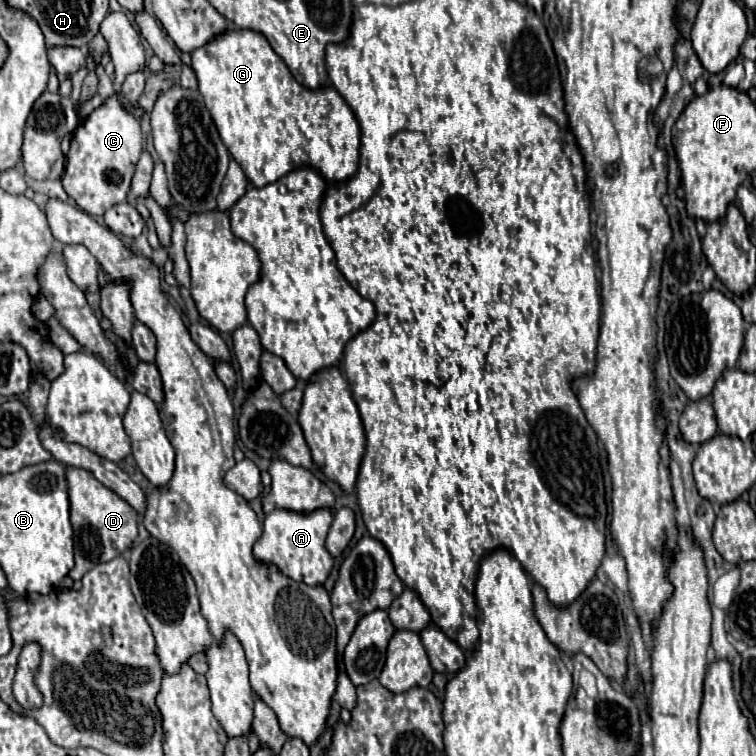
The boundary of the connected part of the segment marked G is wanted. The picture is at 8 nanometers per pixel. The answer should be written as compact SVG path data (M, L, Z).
M229 28L227 32L221 32L203 48L191 52L191 70L197 76L199 94L207 104L207 110L219 130L223 144L227 146L229 154L241 164L247 180L253 186L271 184L293 168L301 166L317 168L327 182L349 180L357 172L361 130L349 104L329 84L317 90L301 86L261 32L243 28Z

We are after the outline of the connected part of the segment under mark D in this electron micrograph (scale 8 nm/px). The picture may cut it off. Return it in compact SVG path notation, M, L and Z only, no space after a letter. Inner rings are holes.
M65 466L65 480L69 488L69 512L73 526L73 546L75 546L75 566L69 578L81 580L95 564L113 560L123 554L131 542L137 538L137 512L121 498L103 486L95 476L83 468Z

